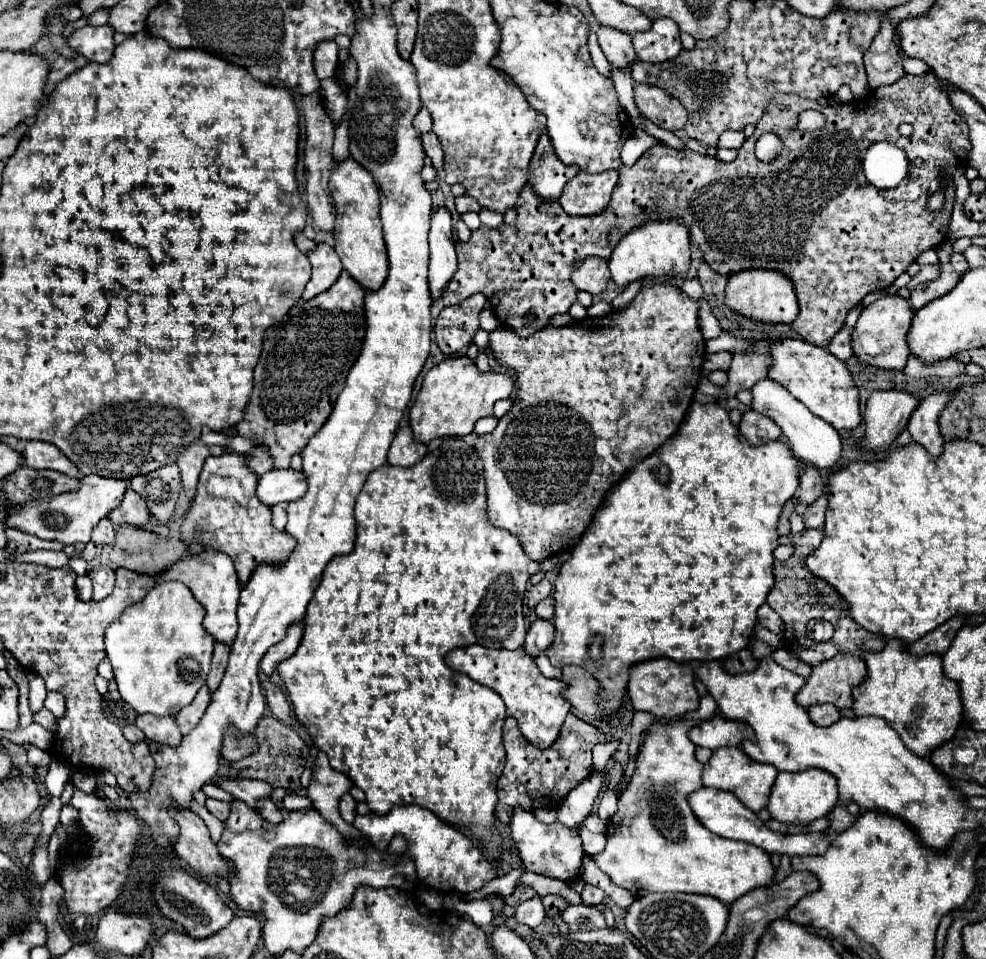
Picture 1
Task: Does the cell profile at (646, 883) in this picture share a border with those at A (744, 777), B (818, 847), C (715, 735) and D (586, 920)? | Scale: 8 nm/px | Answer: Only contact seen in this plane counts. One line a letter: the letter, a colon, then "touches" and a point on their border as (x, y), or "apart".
A: touches (700, 775)
B: touches (715, 833)
C: touches (688, 734)
D: apart

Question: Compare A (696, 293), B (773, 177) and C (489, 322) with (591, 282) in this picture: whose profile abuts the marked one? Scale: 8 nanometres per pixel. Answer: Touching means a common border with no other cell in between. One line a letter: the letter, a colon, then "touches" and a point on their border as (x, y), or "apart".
A: apart
B: touches (580, 264)
C: apart

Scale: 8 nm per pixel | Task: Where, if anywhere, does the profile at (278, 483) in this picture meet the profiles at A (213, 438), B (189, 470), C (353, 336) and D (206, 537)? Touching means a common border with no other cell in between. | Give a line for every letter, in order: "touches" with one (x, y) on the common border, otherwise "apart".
A: apart
B: apart
C: touches (280, 468)
D: touches (258, 497)

